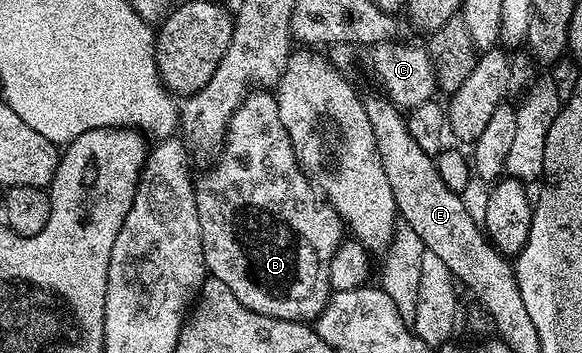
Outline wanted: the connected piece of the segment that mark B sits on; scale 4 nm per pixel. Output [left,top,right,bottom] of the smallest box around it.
[195,88,343,322]

